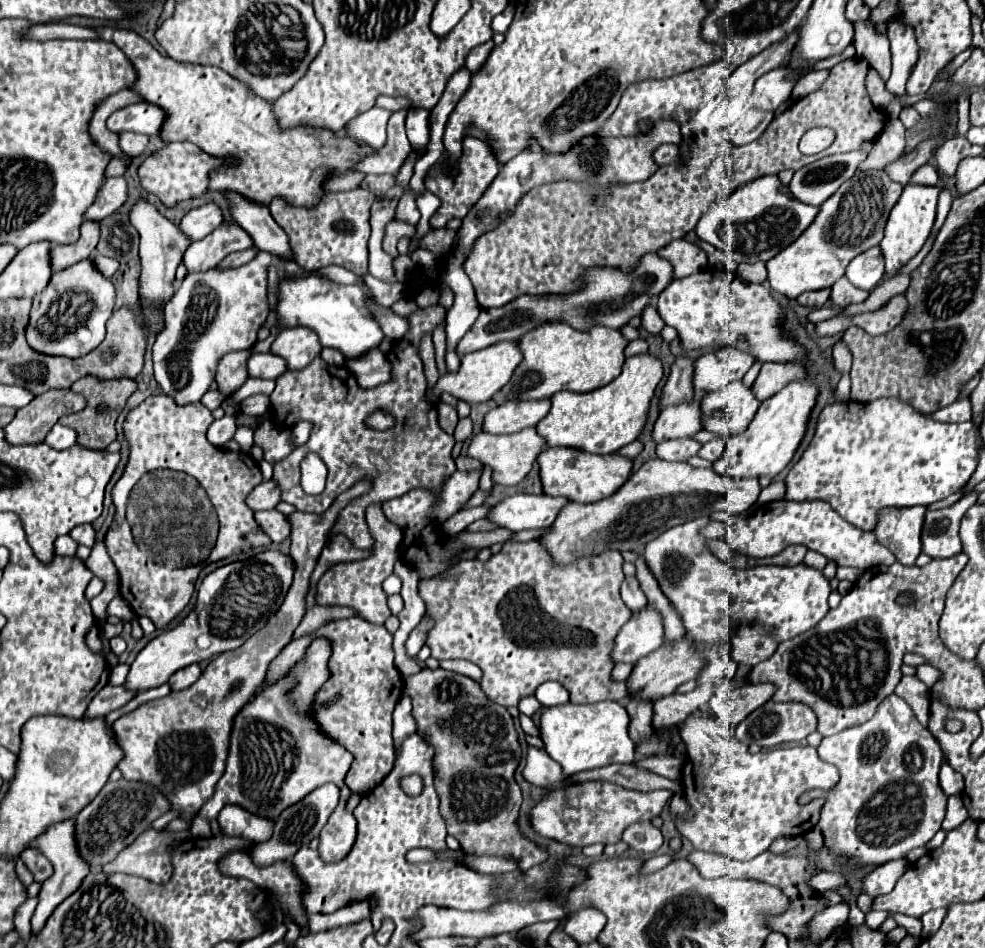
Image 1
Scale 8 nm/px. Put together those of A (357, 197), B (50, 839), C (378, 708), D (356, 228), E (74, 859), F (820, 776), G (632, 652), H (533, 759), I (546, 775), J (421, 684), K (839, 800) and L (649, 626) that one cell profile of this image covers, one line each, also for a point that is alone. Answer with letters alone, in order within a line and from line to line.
A D
B E
C
F
G L
H I
J
K

